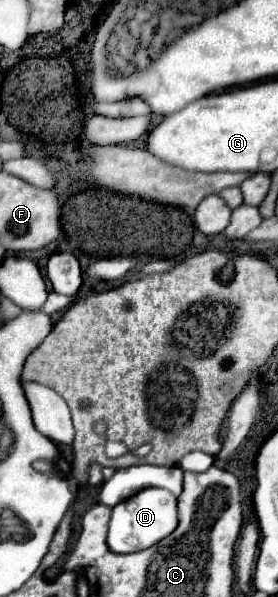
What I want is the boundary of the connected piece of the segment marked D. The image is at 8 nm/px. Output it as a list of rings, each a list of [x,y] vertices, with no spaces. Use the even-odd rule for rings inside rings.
[[[144,489],[138,495],[118,503],[112,509],[110,529],[108,529],[108,549],[114,553],[134,553],[156,545],[160,539],[168,537],[178,525],[176,517],[176,497],[166,489]]]

